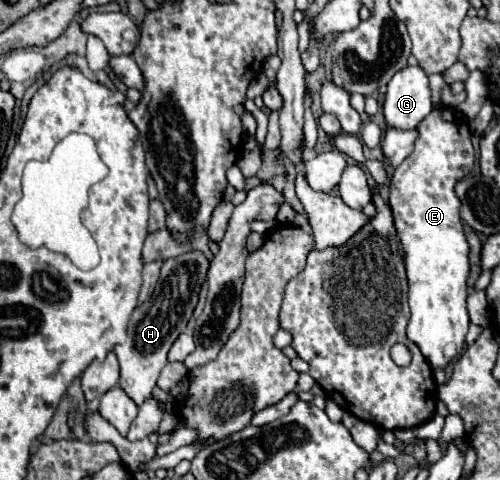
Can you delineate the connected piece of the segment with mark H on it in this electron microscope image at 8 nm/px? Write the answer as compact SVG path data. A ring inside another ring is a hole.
M192 250L176 258L168 258L162 266L160 280L154 288L150 304L140 304L138 314L132 314L128 340L114 348L120 362L120 386L140 406L148 394L152 394L156 380L166 366L166 354L174 340L186 330L186 324L198 304L198 294L208 274L208 258L204 252Z

